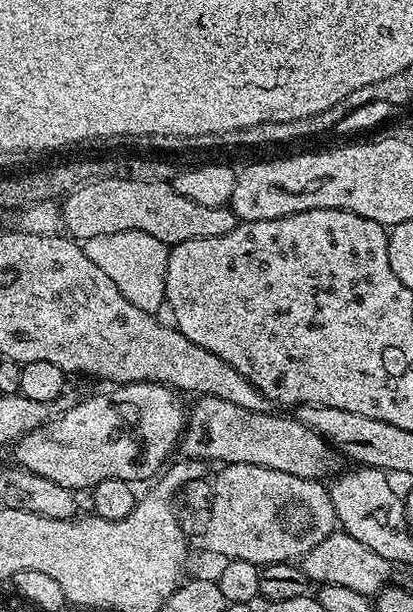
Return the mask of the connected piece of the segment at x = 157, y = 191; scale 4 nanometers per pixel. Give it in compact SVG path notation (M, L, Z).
M137 176L84 181L61 202L62 229L76 240L136 230L161 240L170 248L185 240L225 236L225 232L233 232L236 224L237 219L230 205L197 204L181 196L170 181L146 182Z

